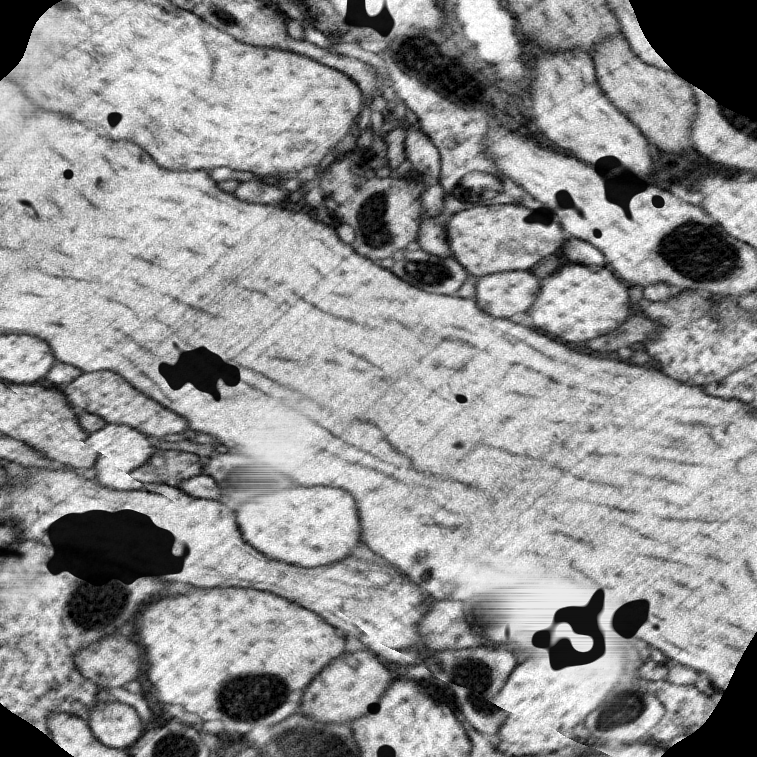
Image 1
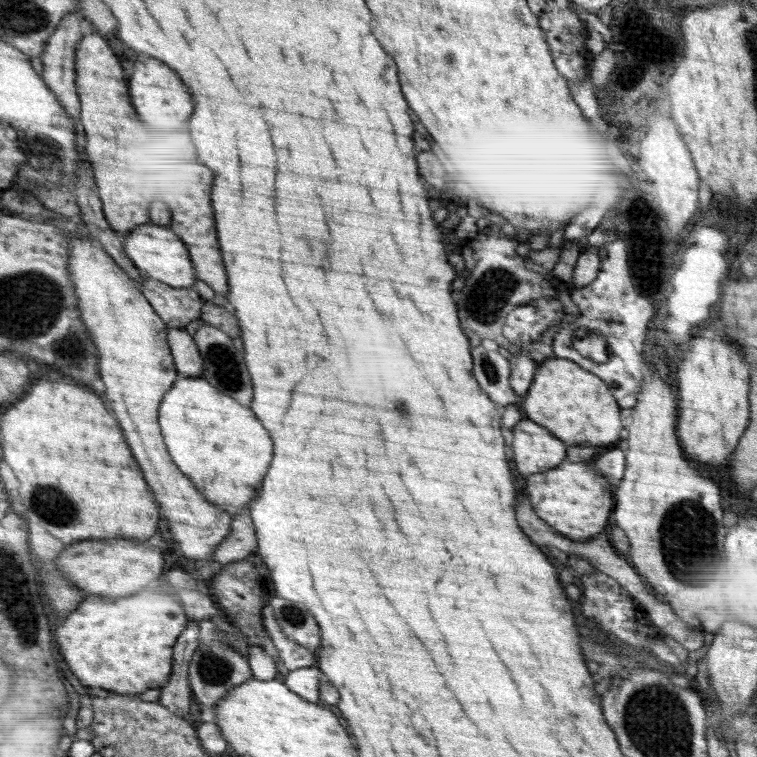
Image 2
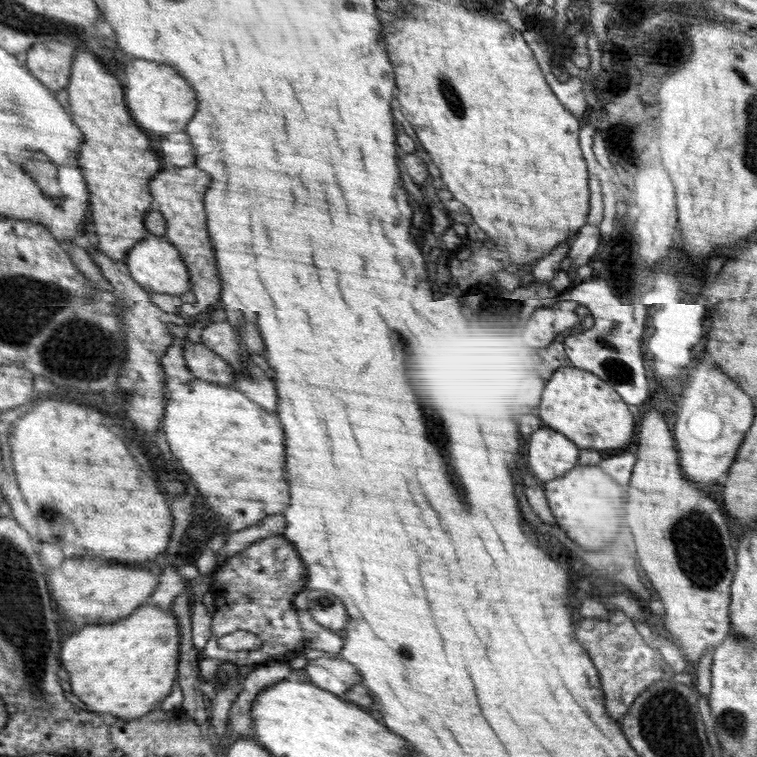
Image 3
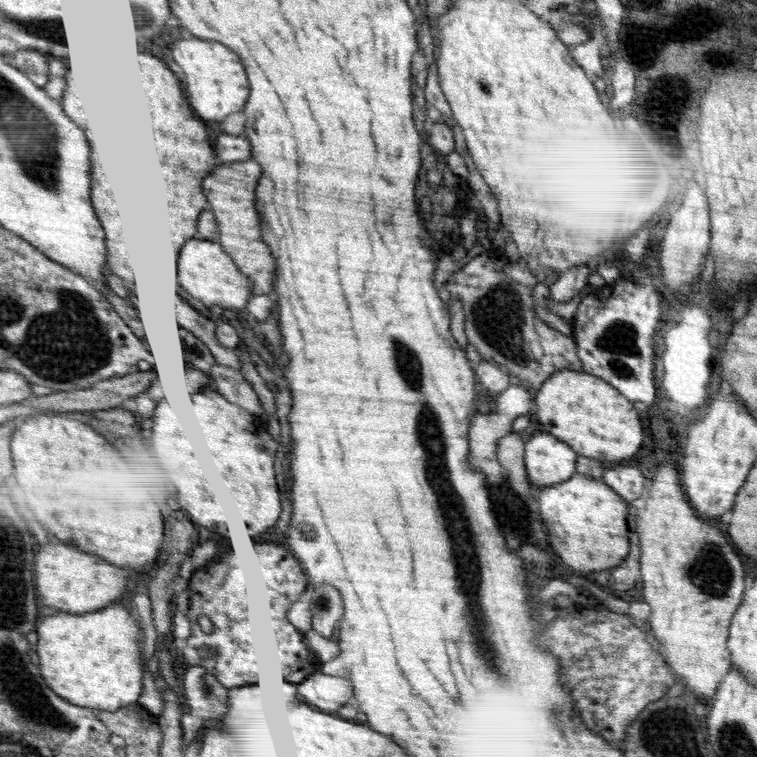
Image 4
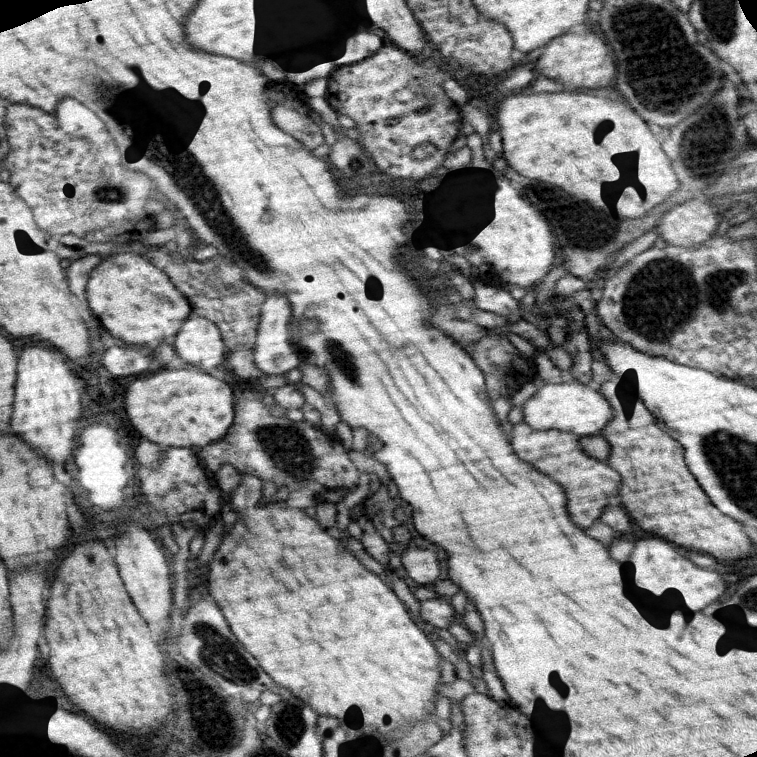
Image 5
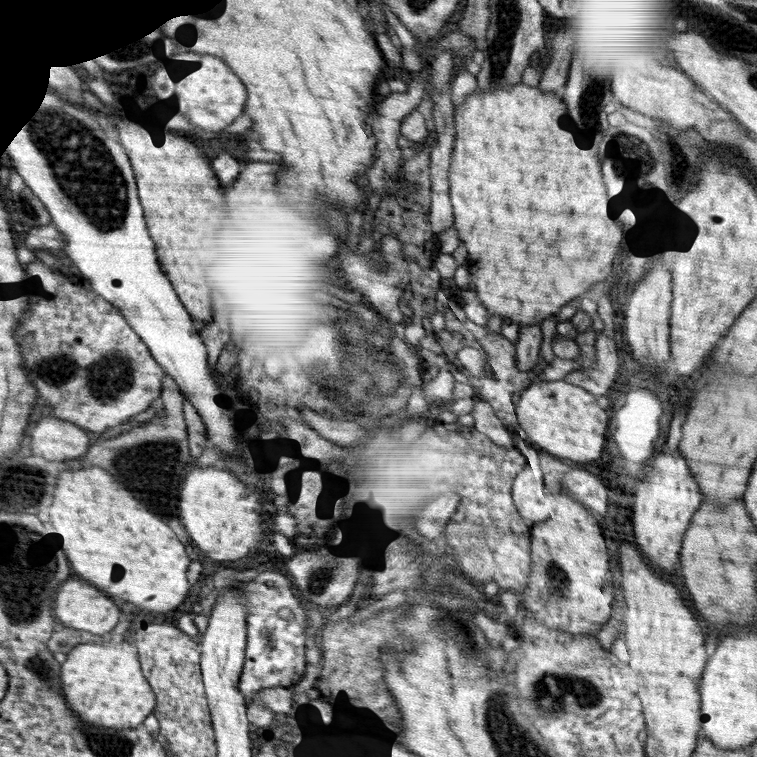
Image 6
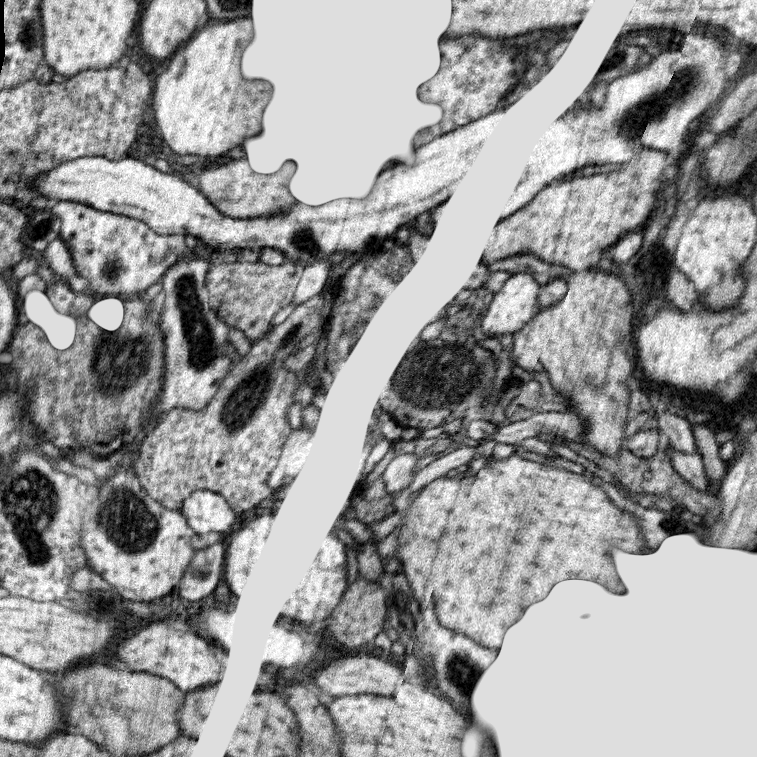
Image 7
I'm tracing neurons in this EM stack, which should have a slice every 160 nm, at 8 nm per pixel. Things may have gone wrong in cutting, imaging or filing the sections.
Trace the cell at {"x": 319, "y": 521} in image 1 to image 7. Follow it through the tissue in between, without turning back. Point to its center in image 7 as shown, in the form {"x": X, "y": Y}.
{"x": 257, "y": 187}

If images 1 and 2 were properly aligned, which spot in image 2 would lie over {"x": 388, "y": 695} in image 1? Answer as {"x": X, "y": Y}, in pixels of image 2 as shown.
{"x": 148, "y": 587}

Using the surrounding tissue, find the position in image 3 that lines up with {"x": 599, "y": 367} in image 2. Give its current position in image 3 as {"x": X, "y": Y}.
{"x": 605, "y": 365}

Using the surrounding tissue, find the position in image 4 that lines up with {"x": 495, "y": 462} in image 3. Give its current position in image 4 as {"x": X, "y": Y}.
{"x": 486, "y": 455}

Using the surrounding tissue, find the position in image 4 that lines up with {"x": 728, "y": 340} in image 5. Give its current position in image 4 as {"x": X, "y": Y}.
{"x": 22, "y": 288}

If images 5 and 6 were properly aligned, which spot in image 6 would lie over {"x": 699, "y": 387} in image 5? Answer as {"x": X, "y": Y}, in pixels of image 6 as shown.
{"x": 104, "y": 273}

